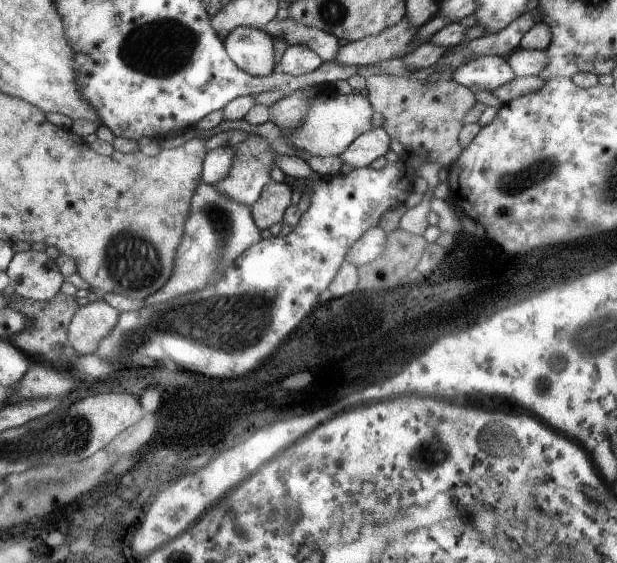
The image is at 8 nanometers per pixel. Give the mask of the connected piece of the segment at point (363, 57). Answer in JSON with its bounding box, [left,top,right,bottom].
[331,16,418,66]

